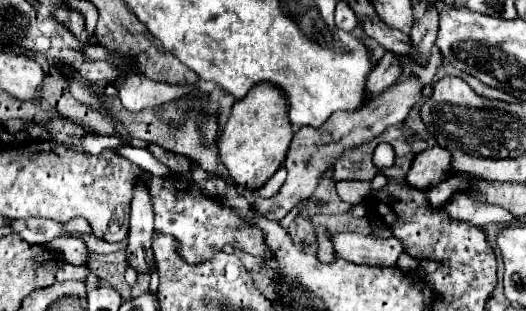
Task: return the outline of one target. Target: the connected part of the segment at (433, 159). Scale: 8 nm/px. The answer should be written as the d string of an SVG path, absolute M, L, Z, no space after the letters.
M434 145L428 151L422 151L414 159L414 163L412 163L412 167L410 167L408 175L406 175L406 183L410 187L426 191L428 187L438 185L448 171L452 171L448 151Z

